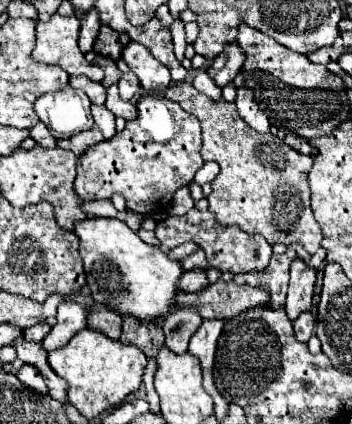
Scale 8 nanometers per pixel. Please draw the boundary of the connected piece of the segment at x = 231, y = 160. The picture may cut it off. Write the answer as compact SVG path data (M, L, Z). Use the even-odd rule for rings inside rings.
M173 82L165 90L165 96L199 118L203 130L203 160L215 160L221 166L221 172L211 182L213 190L207 196L209 212L219 218L219 224L239 226L247 234L263 236L269 244L301 244L309 254L315 254L321 246L321 228L309 208L311 192L307 174L313 158L289 148L271 132L257 134L239 118L235 104L223 98L213 102L197 92L191 82Z

